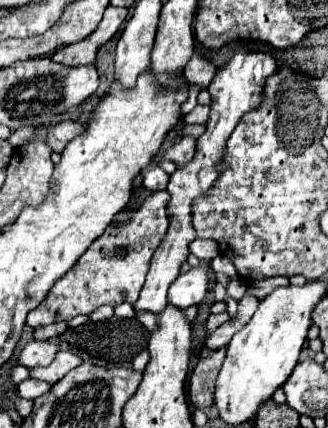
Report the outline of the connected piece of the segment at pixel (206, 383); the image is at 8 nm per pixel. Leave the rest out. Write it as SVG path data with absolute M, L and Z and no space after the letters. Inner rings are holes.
M218 348L196 364L188 384L188 396L194 408L204 410L214 404L214 382L224 362L224 356L226 356L226 348Z

